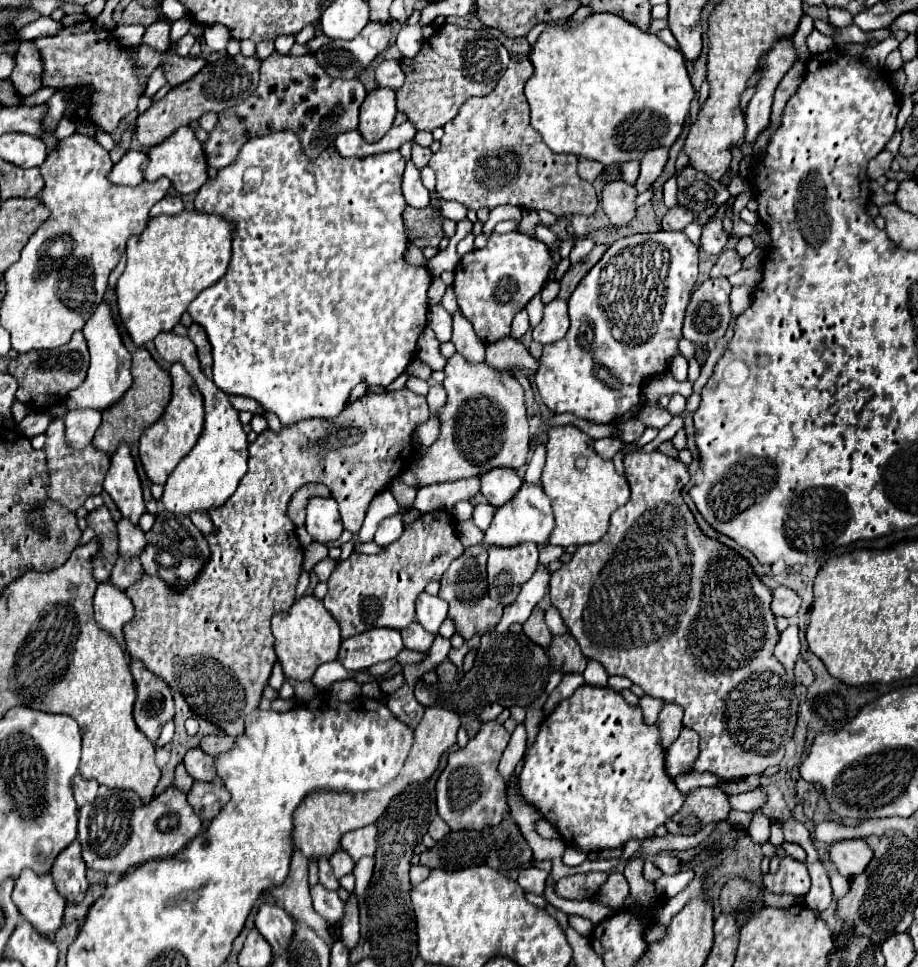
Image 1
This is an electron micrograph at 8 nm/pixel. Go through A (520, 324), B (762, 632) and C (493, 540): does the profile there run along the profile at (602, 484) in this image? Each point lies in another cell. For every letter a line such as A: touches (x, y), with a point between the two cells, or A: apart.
A: apart
B: touches (611, 514)
C: touches (551, 510)

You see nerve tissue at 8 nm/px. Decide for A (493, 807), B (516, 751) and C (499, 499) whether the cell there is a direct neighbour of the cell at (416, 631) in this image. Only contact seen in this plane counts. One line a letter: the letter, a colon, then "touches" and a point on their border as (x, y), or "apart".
A: apart
B: apart
C: apart

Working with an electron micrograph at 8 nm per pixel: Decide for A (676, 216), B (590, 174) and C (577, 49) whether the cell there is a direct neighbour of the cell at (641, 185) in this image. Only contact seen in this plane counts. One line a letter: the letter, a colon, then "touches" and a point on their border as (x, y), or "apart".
A: apart
B: apart
C: touches (653, 149)

